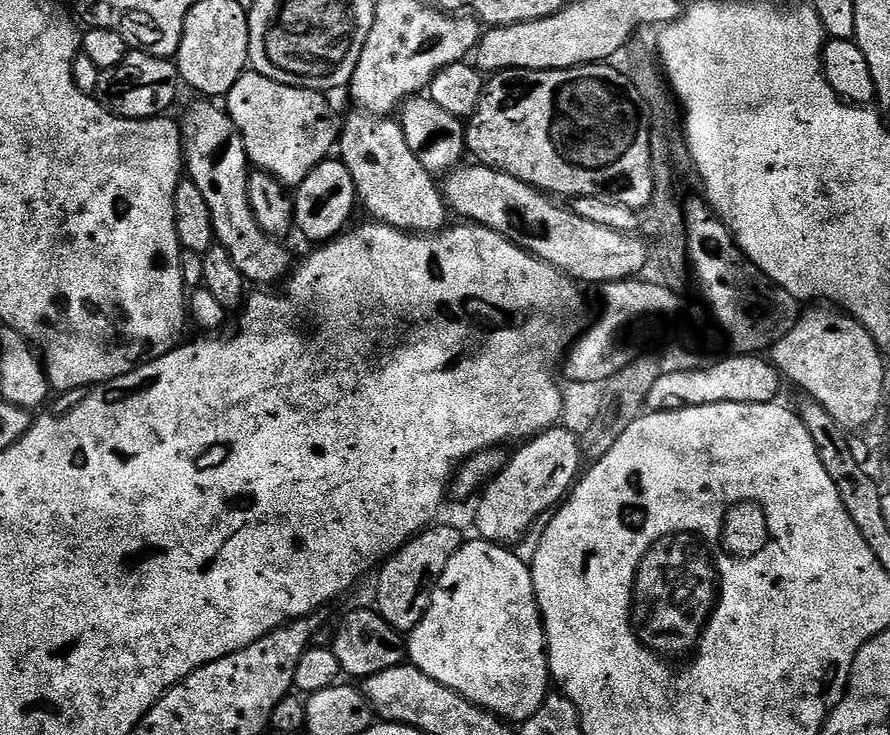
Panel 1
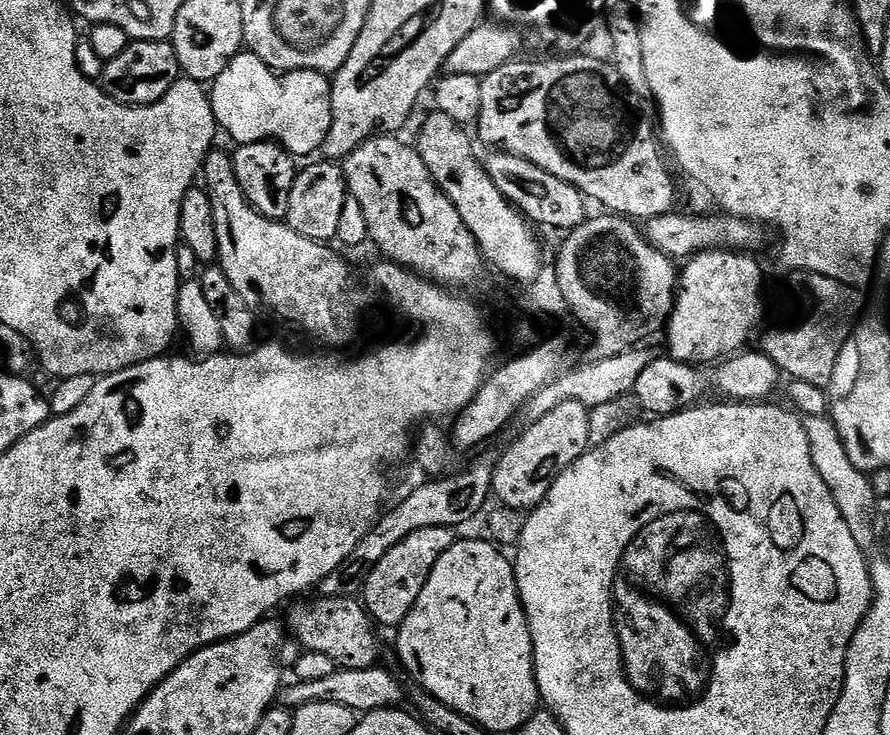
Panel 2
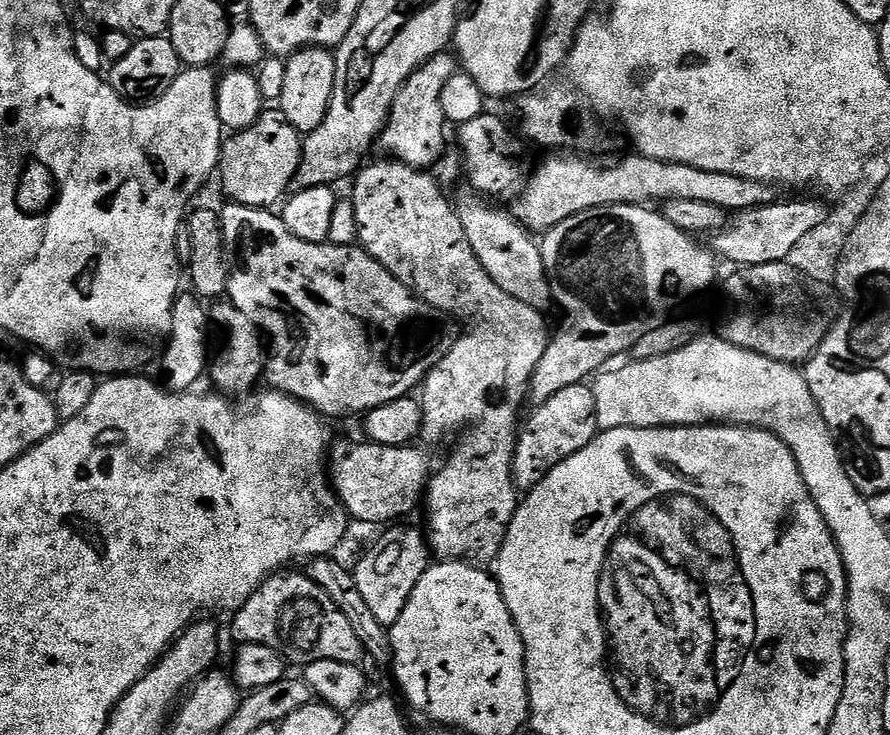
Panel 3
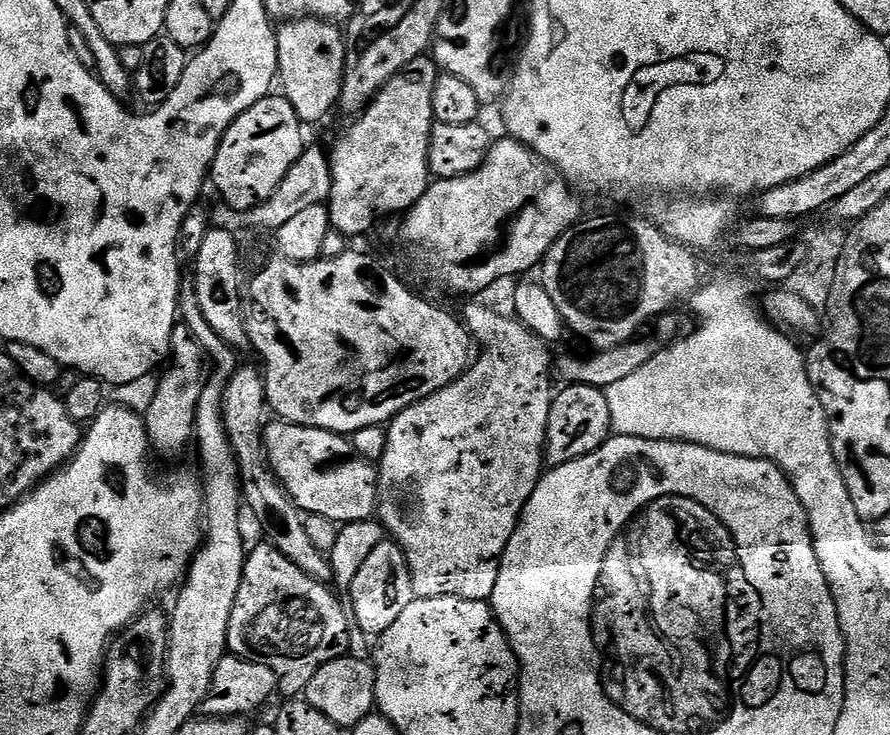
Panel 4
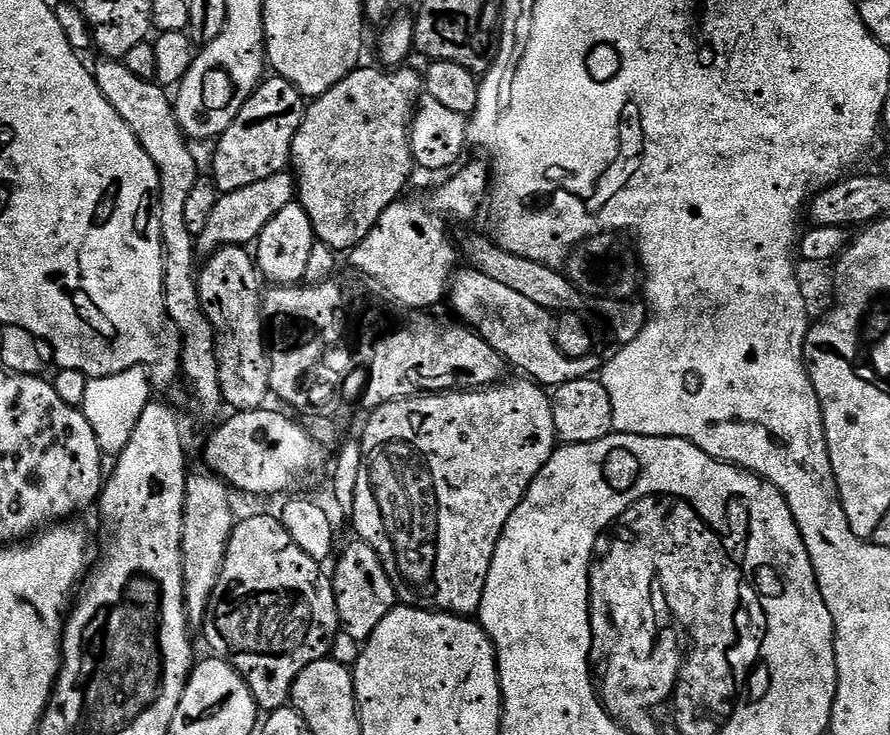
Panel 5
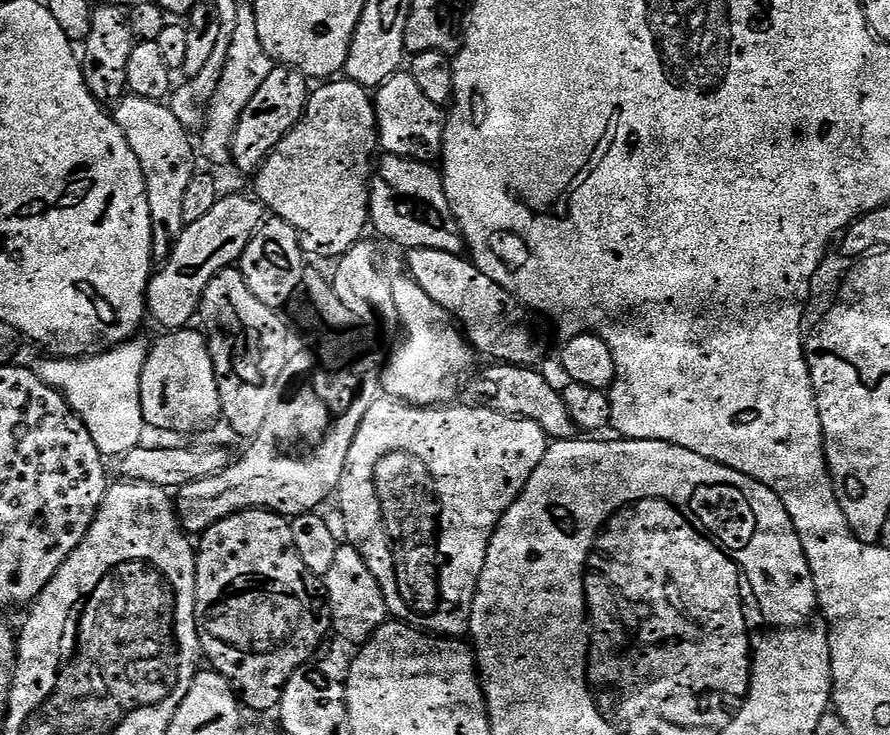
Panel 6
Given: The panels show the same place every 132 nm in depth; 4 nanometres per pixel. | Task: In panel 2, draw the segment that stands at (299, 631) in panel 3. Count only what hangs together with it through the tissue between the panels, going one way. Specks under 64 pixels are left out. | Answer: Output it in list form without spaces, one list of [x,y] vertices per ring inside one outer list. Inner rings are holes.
[[[344,599],[348,600],[324,600],[321,604],[304,604],[289,614],[287,627],[290,632],[292,627],[297,640],[295,643],[304,652],[325,655],[336,663],[337,669],[354,672],[377,667],[377,629],[374,627],[374,621],[359,599]]]

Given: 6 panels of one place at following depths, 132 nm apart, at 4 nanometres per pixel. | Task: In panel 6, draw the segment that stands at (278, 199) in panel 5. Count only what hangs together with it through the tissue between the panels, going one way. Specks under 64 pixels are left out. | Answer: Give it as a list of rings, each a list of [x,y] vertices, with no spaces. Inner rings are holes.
[[[241,194],[219,198],[202,218],[187,225],[176,243],[167,253],[164,265],[153,271],[148,282],[147,311],[164,328],[184,330],[200,312],[200,299],[204,297],[210,278],[224,268],[231,268],[246,250],[250,238],[266,219],[266,209],[255,195]]]

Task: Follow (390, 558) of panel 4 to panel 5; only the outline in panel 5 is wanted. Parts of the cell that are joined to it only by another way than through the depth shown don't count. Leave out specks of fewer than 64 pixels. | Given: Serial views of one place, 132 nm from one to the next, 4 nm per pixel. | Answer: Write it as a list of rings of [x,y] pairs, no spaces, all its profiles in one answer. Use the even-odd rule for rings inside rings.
[[[359,538],[335,561],[336,572],[332,576],[332,589],[336,595],[336,605],[340,615],[340,627],[343,635],[352,640],[366,642],[374,634],[378,622],[386,618],[397,607],[398,597],[392,579],[386,574],[384,563],[378,558],[374,546]]]

